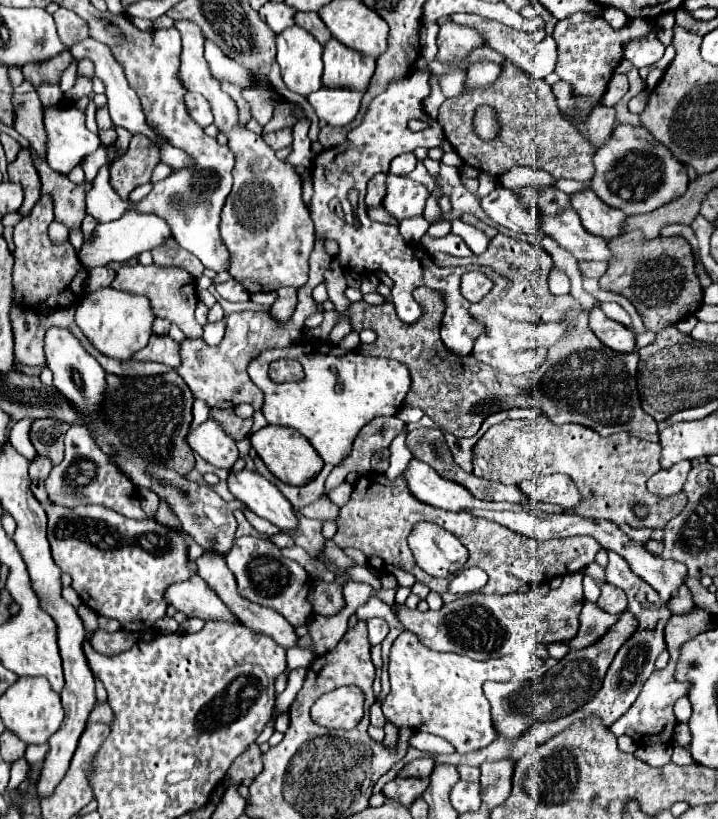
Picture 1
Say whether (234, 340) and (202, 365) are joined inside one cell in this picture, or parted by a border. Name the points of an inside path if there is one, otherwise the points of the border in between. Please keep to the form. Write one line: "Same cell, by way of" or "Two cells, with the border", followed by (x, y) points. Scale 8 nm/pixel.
Same cell, by way of (221, 356)

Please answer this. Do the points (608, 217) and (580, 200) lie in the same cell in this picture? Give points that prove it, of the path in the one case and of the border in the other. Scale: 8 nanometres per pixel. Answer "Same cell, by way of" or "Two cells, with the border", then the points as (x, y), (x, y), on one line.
Same cell, by way of (596, 209)

